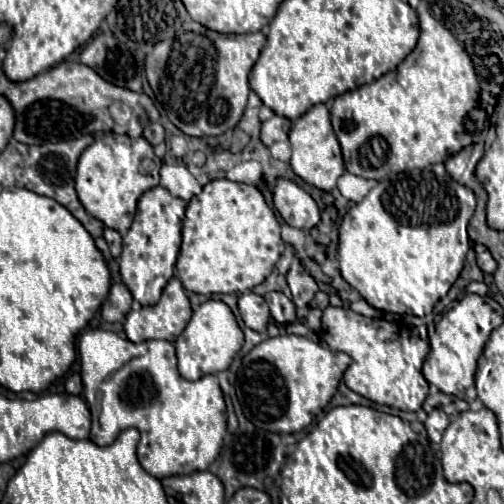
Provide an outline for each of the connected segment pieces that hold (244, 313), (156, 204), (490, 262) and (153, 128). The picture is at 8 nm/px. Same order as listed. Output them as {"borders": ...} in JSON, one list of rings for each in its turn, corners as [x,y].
{"borders":[[[[246,291],[238,297],[238,309],[240,309],[240,317],[246,323],[246,327],[258,331],[258,333],[266,333],[266,325],[270,321],[270,311],[268,311],[268,303],[264,301],[264,297]]],[[[162,185],[152,187],[138,199],[134,223],[124,237],[124,247],[120,255],[120,277],[140,305],[158,303],[164,285],[174,275],[174,265],[182,243],[184,211],[186,201],[172,197],[170,191],[164,189]]],[[[475,244],[474,251],[476,251],[476,263],[484,273],[494,273],[496,271],[496,261],[492,259],[490,251],[482,244]]],[[[150,123],[146,129],[144,129],[144,139],[150,143],[150,145],[160,145],[166,141],[164,137],[164,127],[160,123]]]]}

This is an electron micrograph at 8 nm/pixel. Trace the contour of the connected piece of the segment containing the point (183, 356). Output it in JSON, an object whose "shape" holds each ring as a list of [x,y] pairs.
{"shape":[[[206,301],[192,313],[192,319],[188,321],[186,329],[174,341],[176,357],[178,357],[178,371],[184,379],[190,379],[190,381],[200,379],[202,375],[220,373],[230,367],[234,353],[240,351],[242,343],[244,343],[244,333],[238,327],[236,317],[230,311],[230,307],[222,301]]]}

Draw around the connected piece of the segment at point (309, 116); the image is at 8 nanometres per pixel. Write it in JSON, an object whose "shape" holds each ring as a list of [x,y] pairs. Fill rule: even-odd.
{"shape":[[[314,105],[310,111],[306,111],[302,117],[298,117],[292,123],[290,145],[292,145],[290,167],[302,181],[306,181],[308,185],[314,185],[322,191],[330,191],[336,187],[338,177],[344,173],[344,161],[342,161],[342,151],[340,151],[338,139],[330,125],[330,113],[328,113],[326,105]]]}

